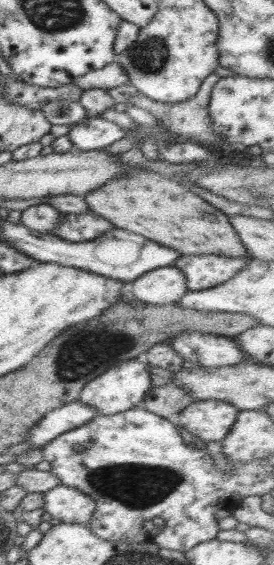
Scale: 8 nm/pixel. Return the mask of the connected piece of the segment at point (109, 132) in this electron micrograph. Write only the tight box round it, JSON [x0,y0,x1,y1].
[66,115,126,151]

